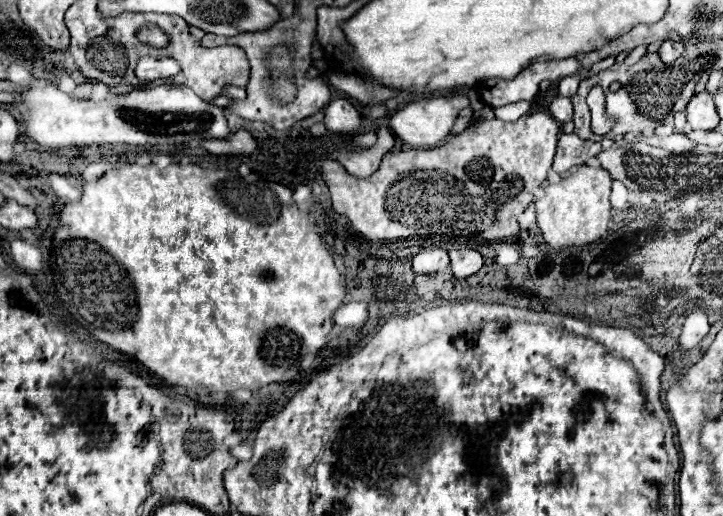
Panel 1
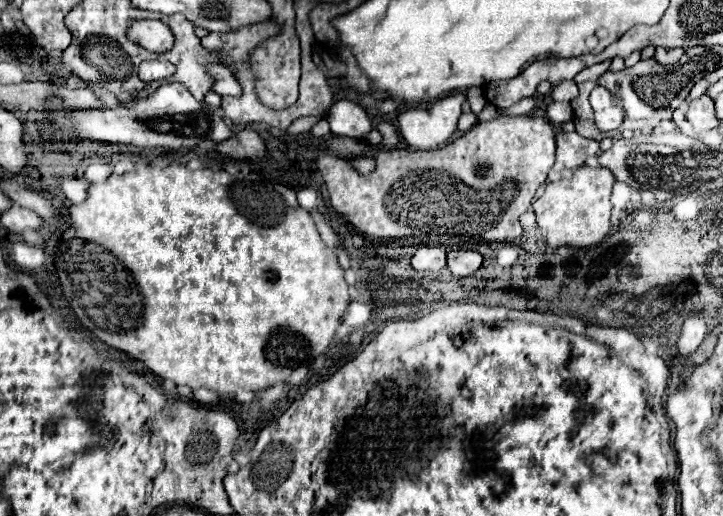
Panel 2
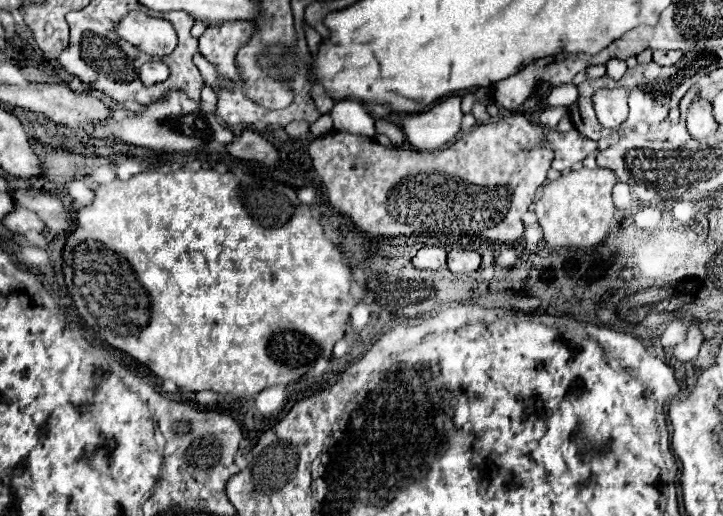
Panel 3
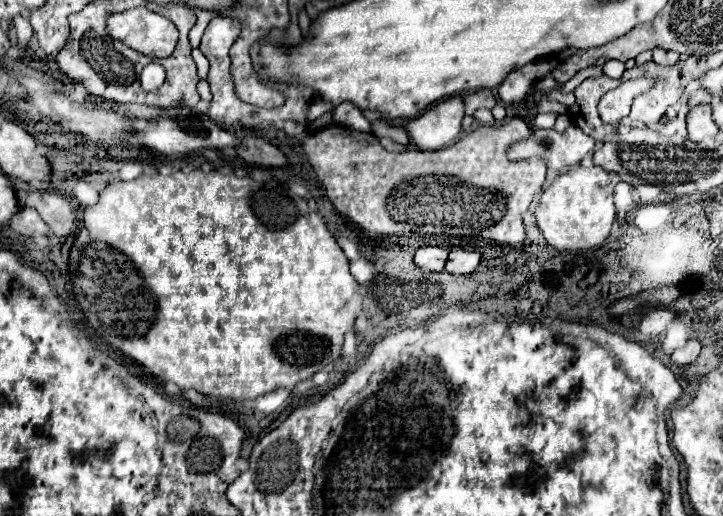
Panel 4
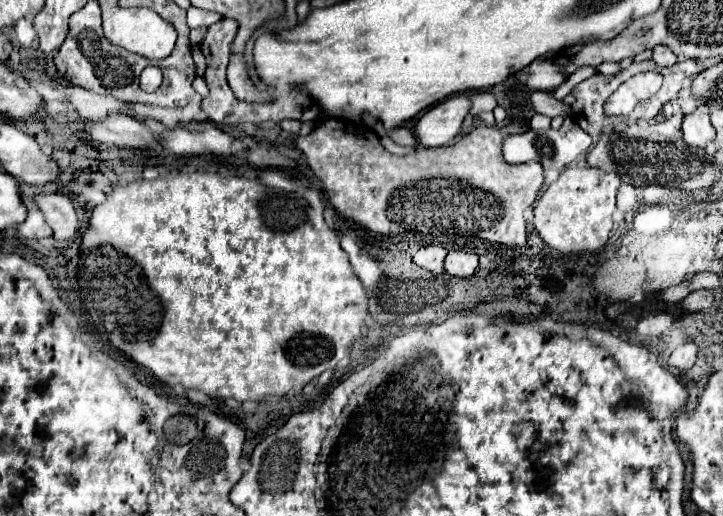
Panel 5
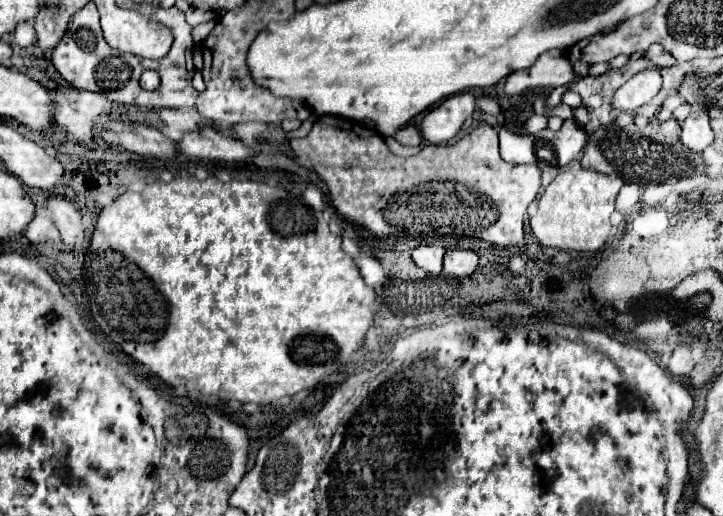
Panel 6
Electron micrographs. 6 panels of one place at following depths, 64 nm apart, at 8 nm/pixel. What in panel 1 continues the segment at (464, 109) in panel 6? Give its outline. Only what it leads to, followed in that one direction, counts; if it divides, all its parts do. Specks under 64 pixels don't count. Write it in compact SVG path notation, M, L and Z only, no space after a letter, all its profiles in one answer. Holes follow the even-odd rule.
M452 96L452 98L426 98L414 104L408 104L406 108L398 110L392 118L390 118L390 128L392 132L410 148L434 148L436 144L440 144L452 130L456 120L450 118L458 118L460 110L470 106L466 96Z

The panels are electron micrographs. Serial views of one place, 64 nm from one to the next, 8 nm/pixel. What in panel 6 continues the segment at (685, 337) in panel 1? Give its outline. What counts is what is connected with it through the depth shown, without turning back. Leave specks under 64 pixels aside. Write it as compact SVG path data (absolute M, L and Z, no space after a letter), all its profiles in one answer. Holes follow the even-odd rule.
M688 346L678 348L678 350L672 354L672 360L670 360L670 364L668 364L668 372L670 372L672 376L686 376L692 368L694 368L694 360L692 360L690 348L688 348Z

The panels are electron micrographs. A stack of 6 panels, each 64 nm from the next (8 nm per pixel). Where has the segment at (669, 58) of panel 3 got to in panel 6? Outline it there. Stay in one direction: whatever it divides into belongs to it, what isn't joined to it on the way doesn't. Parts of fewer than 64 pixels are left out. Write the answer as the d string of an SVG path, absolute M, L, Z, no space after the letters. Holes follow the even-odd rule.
M654 44L654 46L650 46L648 50L646 50L646 56L644 56L646 60L650 60L654 66L658 66L658 68L670 68L670 66L674 66L676 64L676 60L662 48L662 46L658 46L658 44Z

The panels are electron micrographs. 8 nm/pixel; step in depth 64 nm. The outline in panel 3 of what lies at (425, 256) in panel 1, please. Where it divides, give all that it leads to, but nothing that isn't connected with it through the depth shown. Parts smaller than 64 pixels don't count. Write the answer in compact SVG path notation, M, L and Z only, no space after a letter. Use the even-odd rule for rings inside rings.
M420 248L412 258L414 266L420 270L444 270L446 268L446 250L442 248Z

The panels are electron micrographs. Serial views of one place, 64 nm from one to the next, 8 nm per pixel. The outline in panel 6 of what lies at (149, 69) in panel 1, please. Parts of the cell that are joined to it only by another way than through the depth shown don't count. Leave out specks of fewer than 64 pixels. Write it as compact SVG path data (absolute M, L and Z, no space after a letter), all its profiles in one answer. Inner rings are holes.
M146 70L142 74L142 78L140 78L140 86L144 90L154 90L154 86L158 86L158 84L160 84L160 78L158 78L158 74L154 70Z

